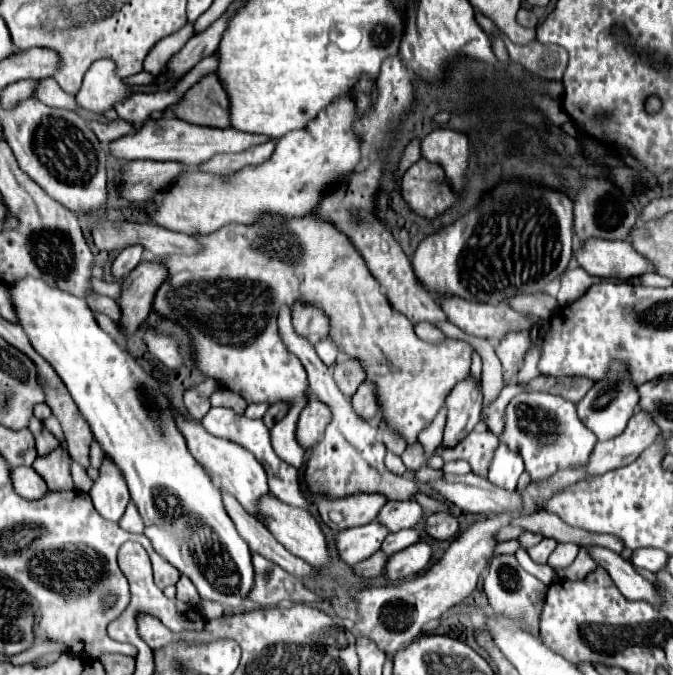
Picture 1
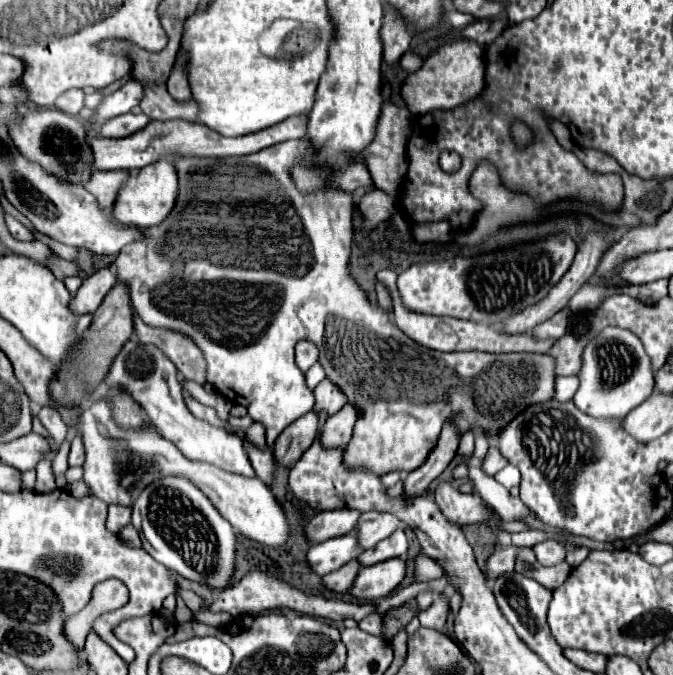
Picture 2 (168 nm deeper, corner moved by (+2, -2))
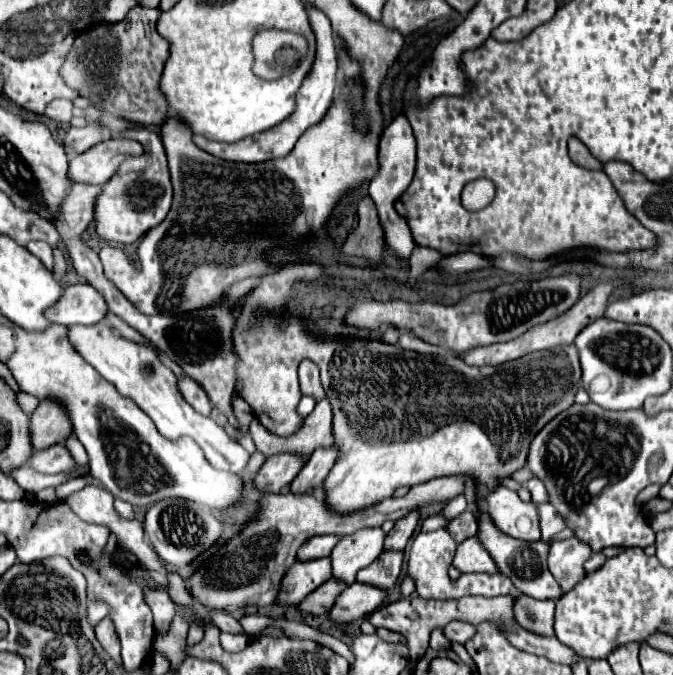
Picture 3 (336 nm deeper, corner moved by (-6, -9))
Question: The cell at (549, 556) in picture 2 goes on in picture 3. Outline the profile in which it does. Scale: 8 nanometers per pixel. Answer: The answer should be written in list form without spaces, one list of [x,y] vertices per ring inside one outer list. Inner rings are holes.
[[[578,537],[554,541],[550,545],[550,555],[548,555],[548,567],[562,587],[562,593],[572,591],[580,579],[584,579],[584,563],[590,559],[592,549],[584,545]]]

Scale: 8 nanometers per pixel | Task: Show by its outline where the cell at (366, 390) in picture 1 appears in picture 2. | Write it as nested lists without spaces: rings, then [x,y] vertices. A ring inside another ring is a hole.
[[[346,404],[344,408],[340,408],[340,412],[330,416],[322,430],[324,446],[346,446],[352,438],[356,420],[358,420],[358,410],[352,404]]]

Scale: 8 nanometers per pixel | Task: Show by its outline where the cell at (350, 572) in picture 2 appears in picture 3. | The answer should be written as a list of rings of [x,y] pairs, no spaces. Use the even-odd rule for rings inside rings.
[[[328,579],[326,583],[322,583],[316,591],[312,591],[300,605],[300,611],[312,613],[312,615],[322,615],[326,611],[330,611],[330,607],[334,605],[334,599],[340,595],[340,591],[344,589],[344,583],[338,583],[334,579]]]

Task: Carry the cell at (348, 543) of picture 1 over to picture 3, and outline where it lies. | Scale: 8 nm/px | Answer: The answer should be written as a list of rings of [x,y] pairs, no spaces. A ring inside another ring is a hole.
[[[316,559],[300,563],[296,561],[288,575],[284,575],[280,583],[280,591],[276,597],[278,605],[298,605],[308,593],[320,587],[324,581],[330,579],[330,559]]]

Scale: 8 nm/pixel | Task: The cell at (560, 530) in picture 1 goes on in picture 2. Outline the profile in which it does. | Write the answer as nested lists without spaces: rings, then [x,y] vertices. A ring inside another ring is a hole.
[[[438,482],[434,494],[442,514],[454,524],[480,524],[490,520],[490,510],[484,508],[478,494],[462,494],[448,482]]]

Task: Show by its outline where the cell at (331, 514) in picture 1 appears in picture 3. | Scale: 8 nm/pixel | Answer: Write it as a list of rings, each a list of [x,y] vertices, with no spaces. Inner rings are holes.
[[[318,535],[308,539],[300,551],[296,553],[298,561],[314,561],[314,559],[322,559],[322,557],[330,557],[330,551],[334,549],[334,545],[340,541],[340,537],[336,535]]]

